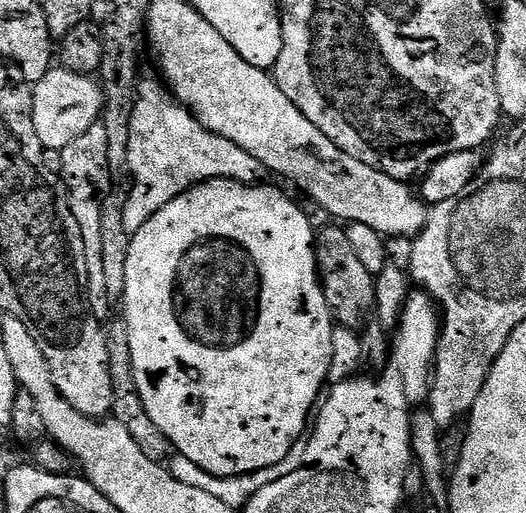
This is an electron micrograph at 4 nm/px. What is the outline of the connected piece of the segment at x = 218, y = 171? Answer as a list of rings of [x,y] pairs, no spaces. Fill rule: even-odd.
[[[142,79],[138,83],[137,100],[134,102],[134,113],[131,114],[127,176],[133,182],[128,185],[129,197],[123,211],[124,229],[131,234],[139,231],[156,212],[163,210],[167,202],[195,184],[204,184],[207,180],[238,180],[240,184],[255,184],[260,177],[257,175],[263,172],[261,164],[242,148],[237,148],[235,142],[206,130],[189,109],[173,99],[168,87],[160,79],[157,80]]]

